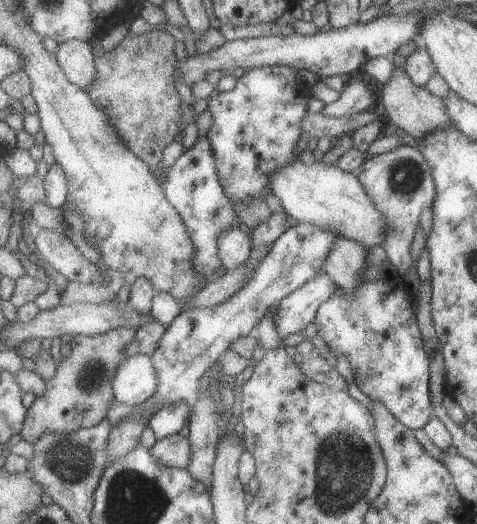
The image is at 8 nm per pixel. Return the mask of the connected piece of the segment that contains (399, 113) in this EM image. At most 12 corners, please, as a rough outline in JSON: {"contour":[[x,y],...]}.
{"contour":[[395,66],[378,88],[386,122],[414,139],[454,126],[445,100]]}

